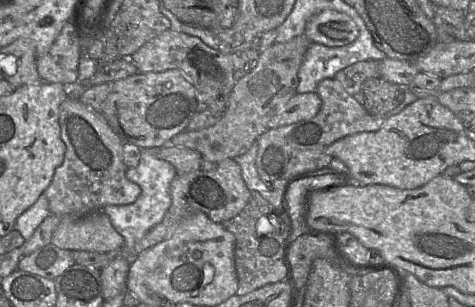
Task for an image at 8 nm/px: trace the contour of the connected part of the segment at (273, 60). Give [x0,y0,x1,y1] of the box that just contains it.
[170,34,311,164]

